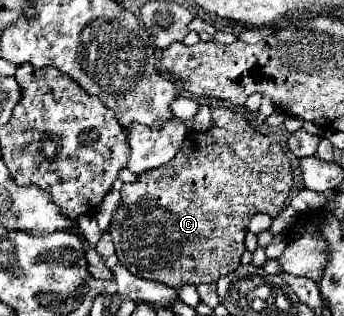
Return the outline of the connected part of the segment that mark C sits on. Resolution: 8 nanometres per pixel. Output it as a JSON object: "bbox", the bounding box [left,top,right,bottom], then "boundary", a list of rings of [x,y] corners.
{"bbox":[108,105,294,289],"boundary":[[[212,105],[210,109],[212,123],[208,131],[190,131],[180,153],[176,153],[168,165],[140,173],[142,179],[124,183],[120,191],[122,201],[112,215],[108,233],[112,235],[120,263],[140,279],[178,289],[180,285],[214,283],[220,277],[226,277],[240,265],[250,217],[256,213],[276,217],[294,197],[294,155],[286,145],[286,113],[278,107],[274,111],[276,115],[258,119],[258,111],[246,109],[244,105],[238,107],[238,111],[218,105]]]}

